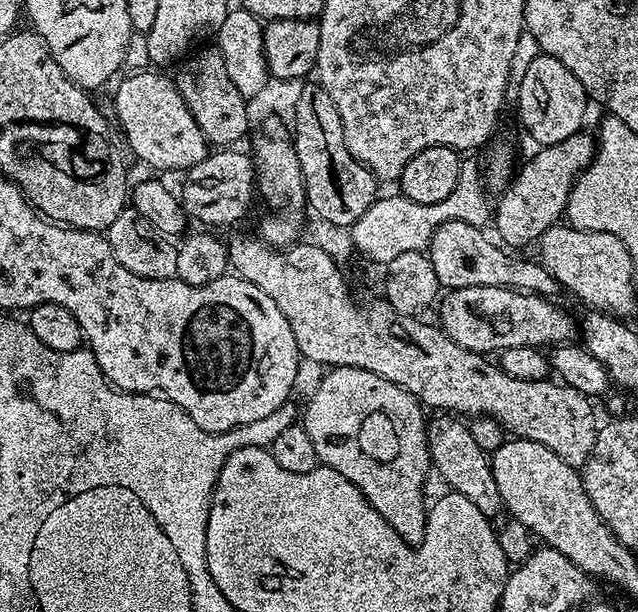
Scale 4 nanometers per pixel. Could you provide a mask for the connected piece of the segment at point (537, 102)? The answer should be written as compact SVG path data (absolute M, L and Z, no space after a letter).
M537 56L527 63L522 82L518 85L518 117L527 135L535 141L535 146L541 147L560 143L583 128L588 98L580 79L576 79L560 59Z

